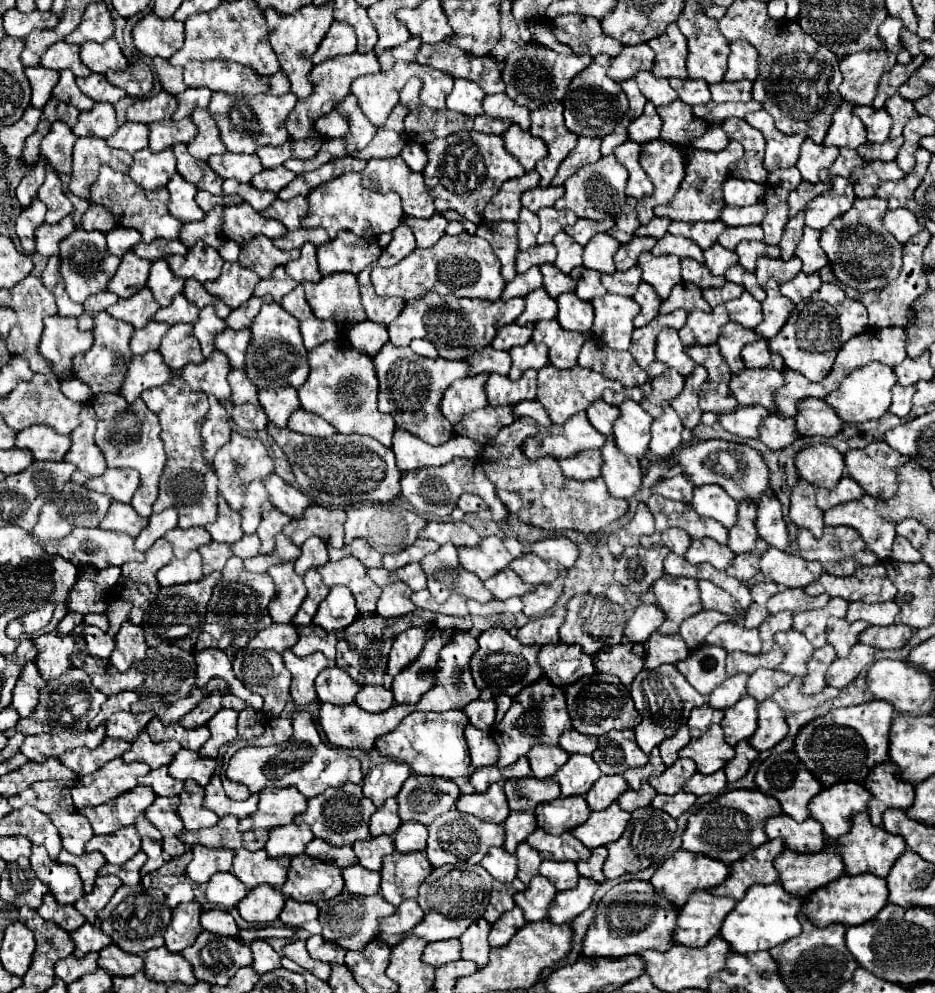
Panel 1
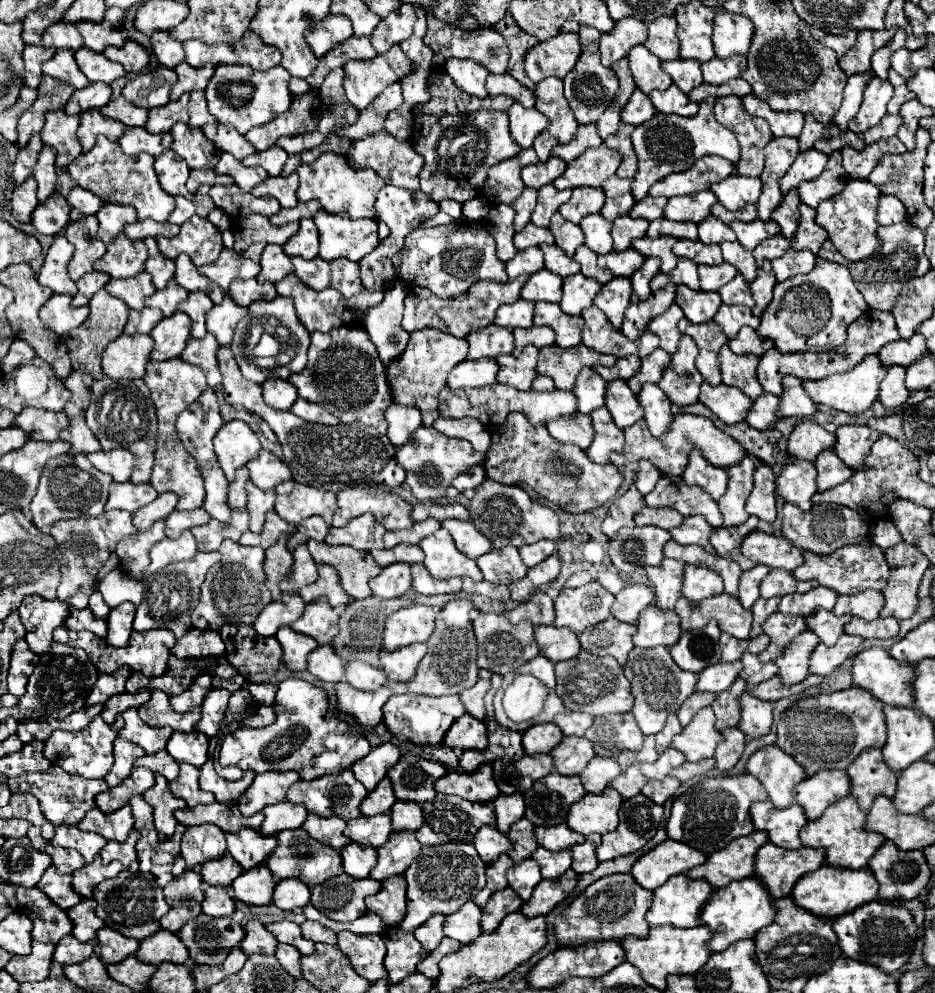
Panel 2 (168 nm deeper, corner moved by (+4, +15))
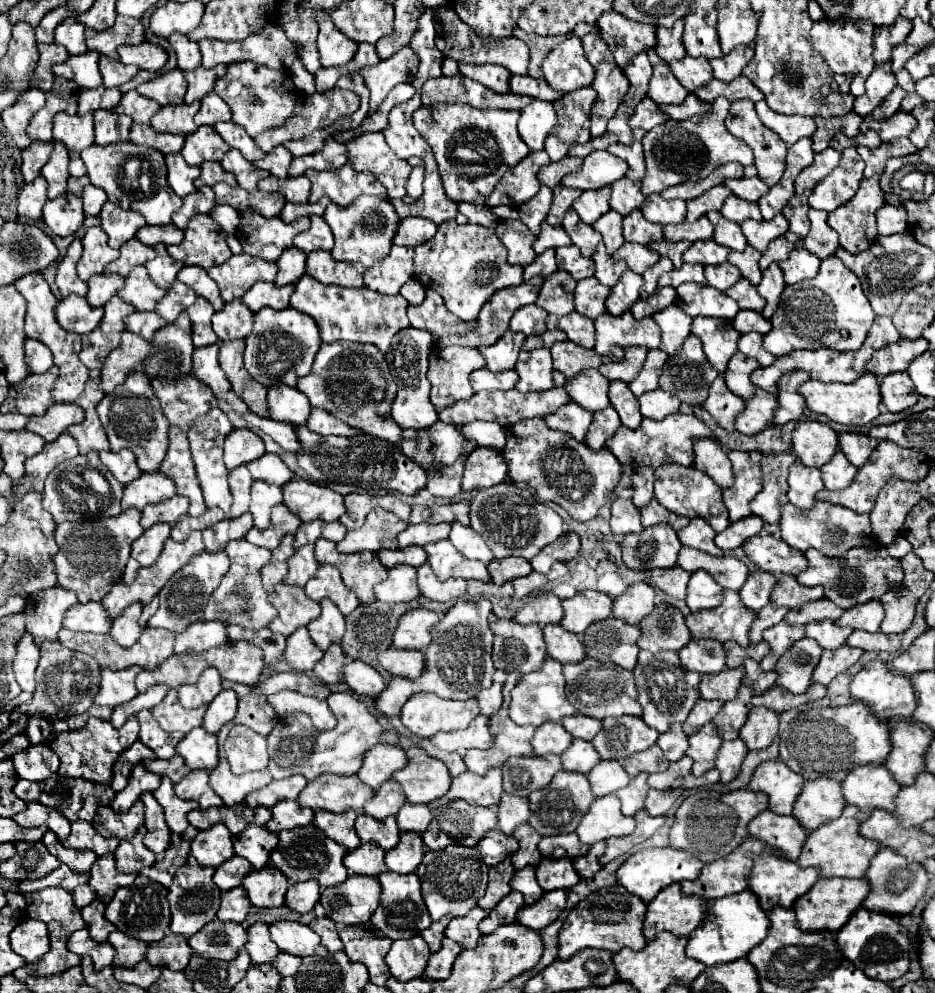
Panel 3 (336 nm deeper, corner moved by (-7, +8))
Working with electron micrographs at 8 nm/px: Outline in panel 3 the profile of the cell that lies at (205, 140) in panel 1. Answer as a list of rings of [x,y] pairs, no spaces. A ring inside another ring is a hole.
[[[211,93],[201,99],[201,109],[195,115],[195,125],[215,125],[219,121],[231,121],[231,109],[217,93]]]

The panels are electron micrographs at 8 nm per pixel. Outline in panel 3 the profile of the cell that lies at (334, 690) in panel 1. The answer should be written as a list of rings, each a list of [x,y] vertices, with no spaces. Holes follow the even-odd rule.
[[[331,645],[329,651],[325,653],[325,657],[315,665],[313,673],[321,683],[333,685],[343,679],[343,667],[345,667],[343,649],[339,645]]]

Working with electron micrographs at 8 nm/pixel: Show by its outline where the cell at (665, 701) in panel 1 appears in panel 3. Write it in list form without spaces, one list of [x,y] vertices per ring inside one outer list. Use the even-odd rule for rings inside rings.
[[[639,651],[639,661],[635,667],[635,685],[639,691],[639,703],[643,707],[643,721],[659,733],[667,733],[675,721],[683,723],[691,711],[691,707],[699,699],[699,681],[701,675],[687,671],[681,663],[677,653],[673,651]]]

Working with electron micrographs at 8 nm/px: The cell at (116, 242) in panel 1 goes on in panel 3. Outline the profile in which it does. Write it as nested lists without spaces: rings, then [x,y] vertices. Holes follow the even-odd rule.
[[[107,201],[99,213],[101,227],[109,235],[109,247],[119,249],[127,239],[135,237],[135,231],[145,225],[143,215],[135,211],[125,211],[117,203]]]

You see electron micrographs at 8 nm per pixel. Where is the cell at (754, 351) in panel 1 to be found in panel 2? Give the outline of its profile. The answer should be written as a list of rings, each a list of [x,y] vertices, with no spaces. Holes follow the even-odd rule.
[[[744,326],[736,334],[736,338],[728,340],[728,346],[730,346],[732,352],[738,352],[738,354],[756,354],[756,356],[762,356],[764,352],[768,352],[772,348],[772,340],[764,340],[752,328]]]

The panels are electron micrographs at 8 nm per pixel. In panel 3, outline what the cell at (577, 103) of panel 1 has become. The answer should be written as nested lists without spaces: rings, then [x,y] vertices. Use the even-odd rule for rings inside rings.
[[[589,33],[581,41],[587,59],[595,67],[595,79],[591,87],[597,91],[597,101],[591,107],[591,135],[599,137],[607,131],[605,129],[607,121],[615,115],[623,95],[629,89],[629,81],[623,75],[623,71],[617,67],[601,35]]]

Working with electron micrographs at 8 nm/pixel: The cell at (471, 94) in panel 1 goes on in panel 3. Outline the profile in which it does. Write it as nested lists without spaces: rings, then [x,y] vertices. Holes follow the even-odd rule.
[[[459,63],[459,71],[461,75],[479,81],[481,85],[485,85],[487,89],[495,91],[495,93],[507,93],[509,87],[509,77],[511,73],[501,67],[501,65],[471,65],[471,63]]]

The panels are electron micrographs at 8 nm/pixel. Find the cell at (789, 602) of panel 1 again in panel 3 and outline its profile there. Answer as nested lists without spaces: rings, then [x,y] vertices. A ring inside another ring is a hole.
[[[779,575],[777,585],[771,593],[771,603],[779,607],[795,609],[795,607],[801,607],[805,601],[821,599],[821,597],[823,597],[823,587],[809,589],[809,587],[799,585],[793,575]]]

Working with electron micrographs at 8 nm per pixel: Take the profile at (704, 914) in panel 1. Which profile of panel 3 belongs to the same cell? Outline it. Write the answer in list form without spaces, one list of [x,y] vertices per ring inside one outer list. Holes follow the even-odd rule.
[[[673,883],[659,893],[645,915],[645,937],[651,941],[659,931],[671,931],[679,937],[689,937],[703,921],[707,901],[699,895],[683,895],[681,885]]]

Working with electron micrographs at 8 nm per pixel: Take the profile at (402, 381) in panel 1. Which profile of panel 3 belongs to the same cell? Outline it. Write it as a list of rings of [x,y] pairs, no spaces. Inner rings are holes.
[[[451,345],[431,351],[427,377],[433,385],[431,403],[435,405],[437,413],[441,413],[451,403],[473,395],[469,375],[481,367],[485,367],[485,359],[477,349],[471,347]]]

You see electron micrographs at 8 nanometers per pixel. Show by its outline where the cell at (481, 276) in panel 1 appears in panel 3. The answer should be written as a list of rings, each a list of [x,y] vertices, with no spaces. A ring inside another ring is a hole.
[[[447,221],[437,225],[433,239],[415,247],[415,279],[425,285],[425,289],[437,291],[447,309],[459,319],[475,319],[481,305],[503,287],[523,283],[523,267],[507,263],[507,249],[499,243],[493,229],[481,225],[457,225]]]

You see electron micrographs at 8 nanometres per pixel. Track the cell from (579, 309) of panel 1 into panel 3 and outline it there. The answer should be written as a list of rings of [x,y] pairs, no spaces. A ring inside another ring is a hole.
[[[595,277],[583,279],[575,287],[575,311],[583,317],[597,319],[605,313],[605,299],[609,295],[609,287],[603,287]]]

